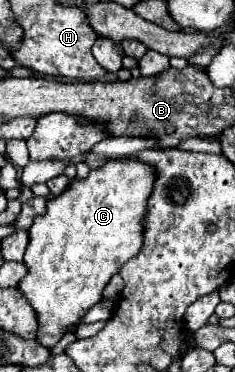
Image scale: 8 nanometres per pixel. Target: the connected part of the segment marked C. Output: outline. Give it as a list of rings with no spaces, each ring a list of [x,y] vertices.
[[[136,157],[110,159],[110,161],[106,161],[104,165],[100,165],[100,167],[96,167],[96,169],[90,169],[90,173],[88,173],[86,179],[80,179],[80,181],[74,179],[74,181],[68,185],[68,189],[66,189],[64,193],[52,197],[52,199],[46,203],[46,213],[40,215],[40,217],[36,217],[36,221],[32,223],[32,227],[30,227],[30,231],[28,231],[28,233],[30,233],[30,243],[28,243],[28,249],[26,249],[26,255],[24,255],[24,265],[28,267],[28,275],[20,281],[20,289],[28,295],[28,301],[30,301],[30,305],[34,307],[34,311],[36,311],[36,315],[38,315],[38,319],[40,319],[40,329],[38,329],[36,341],[40,341],[44,347],[52,349],[52,347],[62,339],[64,329],[66,329],[68,325],[76,325],[76,323],[80,321],[80,317],[82,317],[90,307],[94,307],[94,305],[102,299],[102,289],[106,287],[106,283],[110,281],[110,277],[116,275],[116,273],[120,271],[120,267],[122,267],[130,257],[134,257],[134,255],[140,251],[142,241],[144,241],[144,227],[142,227],[142,225],[144,225],[144,217],[146,217],[146,211],[148,211],[148,201],[146,201],[146,199],[152,195],[152,185],[154,185],[154,181],[156,181],[156,169],[152,169],[148,163],[136,161]]]

